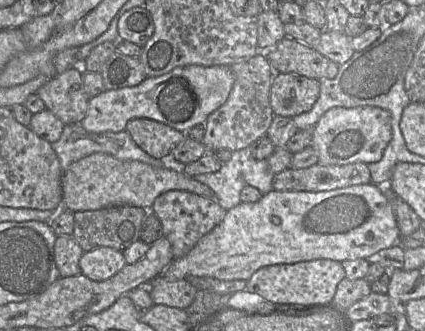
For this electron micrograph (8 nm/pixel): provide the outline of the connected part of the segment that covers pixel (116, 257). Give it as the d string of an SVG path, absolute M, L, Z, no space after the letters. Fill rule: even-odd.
M109 247L85 251L79 260L81 273L94 281L109 279L126 264L123 253Z

